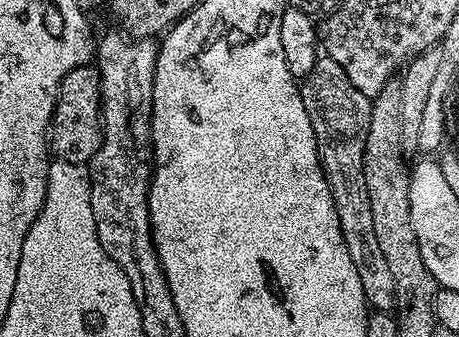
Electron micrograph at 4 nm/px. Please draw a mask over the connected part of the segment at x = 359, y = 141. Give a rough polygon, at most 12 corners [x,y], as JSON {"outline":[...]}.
{"outline":[[336,60],[301,79],[342,235],[375,311],[396,291],[364,184],[372,99]]}

